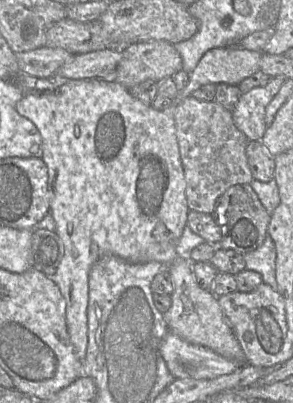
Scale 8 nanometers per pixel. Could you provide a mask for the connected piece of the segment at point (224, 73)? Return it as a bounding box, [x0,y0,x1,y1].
[16,46,262,366]

